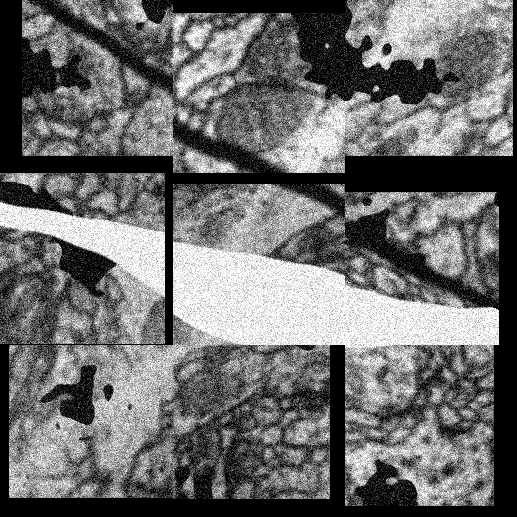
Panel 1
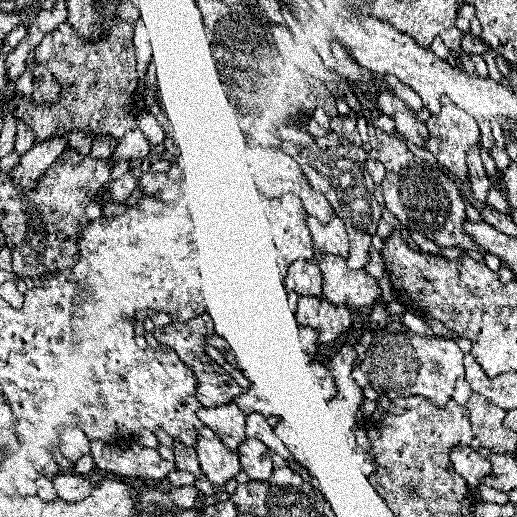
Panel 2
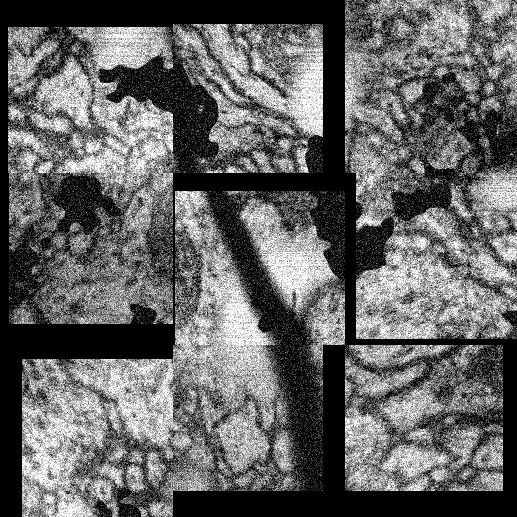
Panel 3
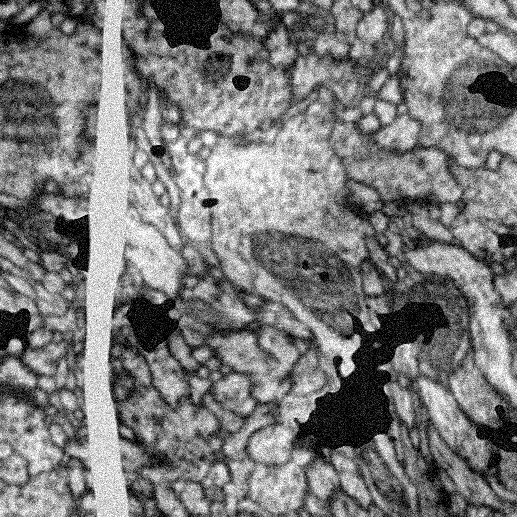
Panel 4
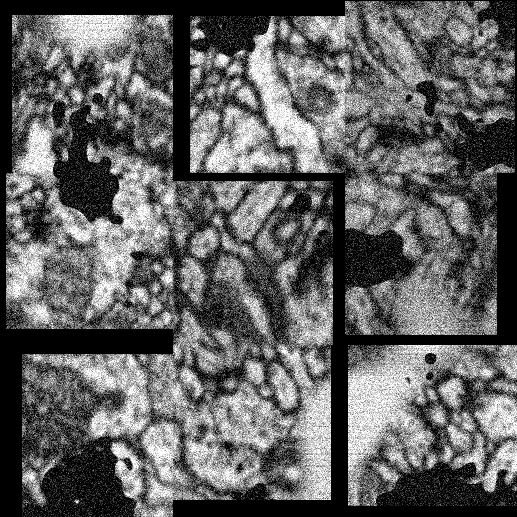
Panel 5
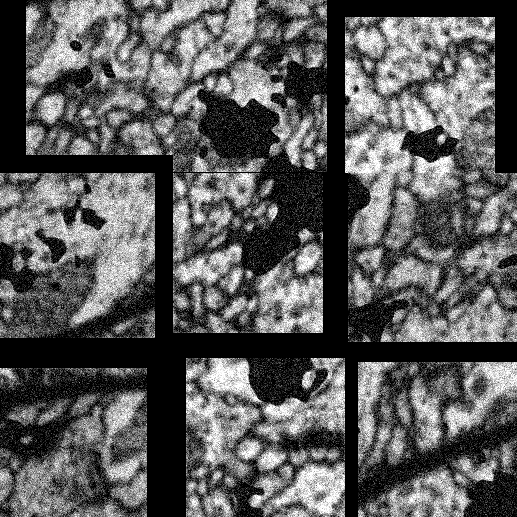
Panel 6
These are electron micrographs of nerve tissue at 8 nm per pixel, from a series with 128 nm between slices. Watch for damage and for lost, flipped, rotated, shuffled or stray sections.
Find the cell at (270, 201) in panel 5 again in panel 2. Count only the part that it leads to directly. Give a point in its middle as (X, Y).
(341, 287)

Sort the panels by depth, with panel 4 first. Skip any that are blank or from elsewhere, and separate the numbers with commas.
4, 6, 1, 5, 3, 2

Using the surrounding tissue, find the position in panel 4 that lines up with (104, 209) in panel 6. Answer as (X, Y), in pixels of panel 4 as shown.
(243, 160)

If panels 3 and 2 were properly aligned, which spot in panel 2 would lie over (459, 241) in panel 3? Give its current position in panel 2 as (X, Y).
(490, 250)

